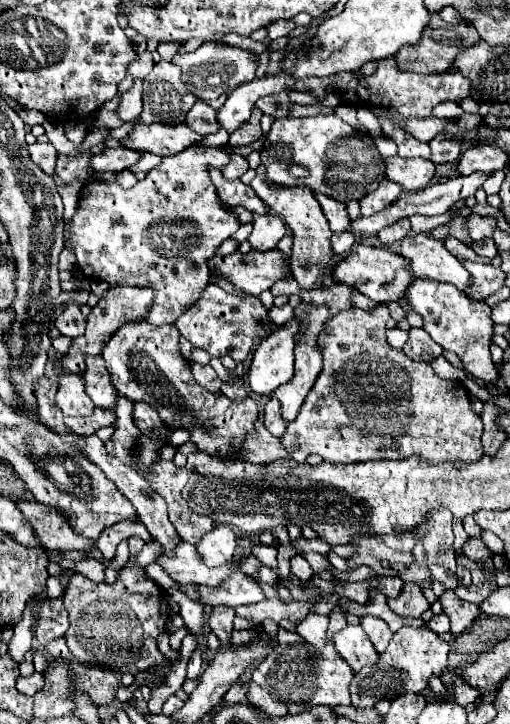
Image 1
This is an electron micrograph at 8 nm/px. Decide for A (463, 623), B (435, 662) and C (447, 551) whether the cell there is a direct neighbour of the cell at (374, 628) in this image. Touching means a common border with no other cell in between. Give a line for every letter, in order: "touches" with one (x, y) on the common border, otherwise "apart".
A: apart
B: touches (388, 645)
C: apart

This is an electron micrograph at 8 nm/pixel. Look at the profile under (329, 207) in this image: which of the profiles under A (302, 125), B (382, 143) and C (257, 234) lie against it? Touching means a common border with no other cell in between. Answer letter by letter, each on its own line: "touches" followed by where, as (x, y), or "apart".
A: touches (329, 196)
B: apart
C: apart

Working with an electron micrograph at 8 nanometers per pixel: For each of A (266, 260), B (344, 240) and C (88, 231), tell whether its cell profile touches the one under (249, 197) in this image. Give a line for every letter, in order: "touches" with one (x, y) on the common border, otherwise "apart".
A: apart
B: apart
C: touches (215, 187)

